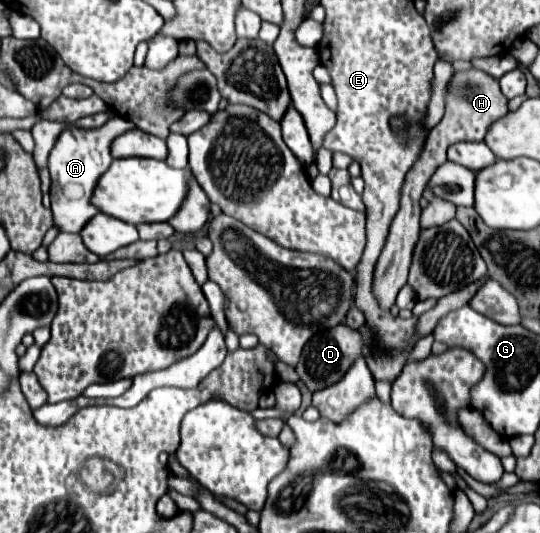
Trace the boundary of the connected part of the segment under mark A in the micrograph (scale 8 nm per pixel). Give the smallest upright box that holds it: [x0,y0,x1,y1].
[47,116,135,232]

